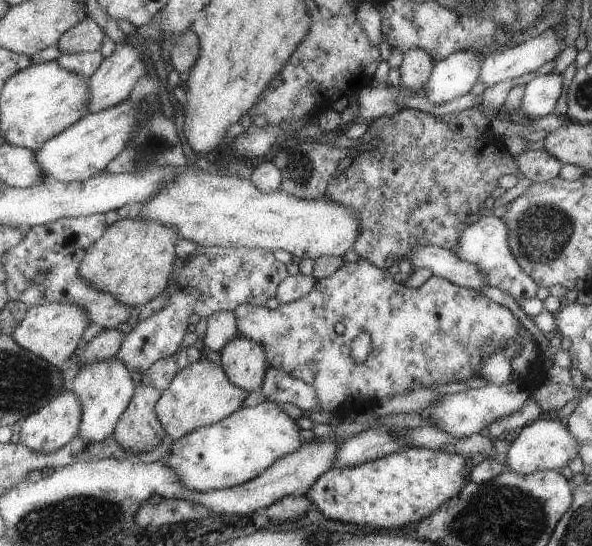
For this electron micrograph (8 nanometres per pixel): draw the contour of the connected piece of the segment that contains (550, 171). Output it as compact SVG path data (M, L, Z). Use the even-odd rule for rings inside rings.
M545 149L528 150L514 156L513 160L518 171L532 183L542 183L557 177L557 172L563 165Z

